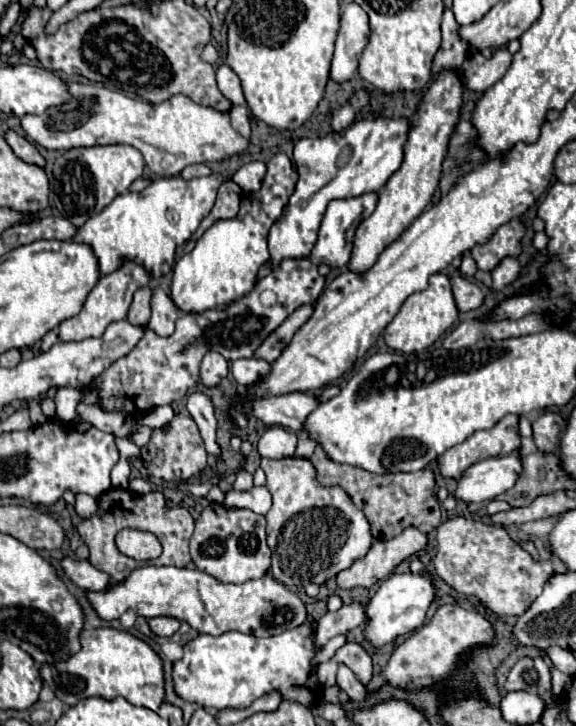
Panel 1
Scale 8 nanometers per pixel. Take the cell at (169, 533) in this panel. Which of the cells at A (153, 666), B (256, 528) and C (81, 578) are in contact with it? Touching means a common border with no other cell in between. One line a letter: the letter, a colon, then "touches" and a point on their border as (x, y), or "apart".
A: apart
B: touches (189, 541)
C: touches (101, 569)

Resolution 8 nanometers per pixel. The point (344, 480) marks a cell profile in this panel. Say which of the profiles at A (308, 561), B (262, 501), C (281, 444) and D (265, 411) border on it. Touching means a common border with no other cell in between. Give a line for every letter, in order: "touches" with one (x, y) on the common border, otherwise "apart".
A: touches (346, 493)
B: apart
C: apart
D: touches (312, 450)

